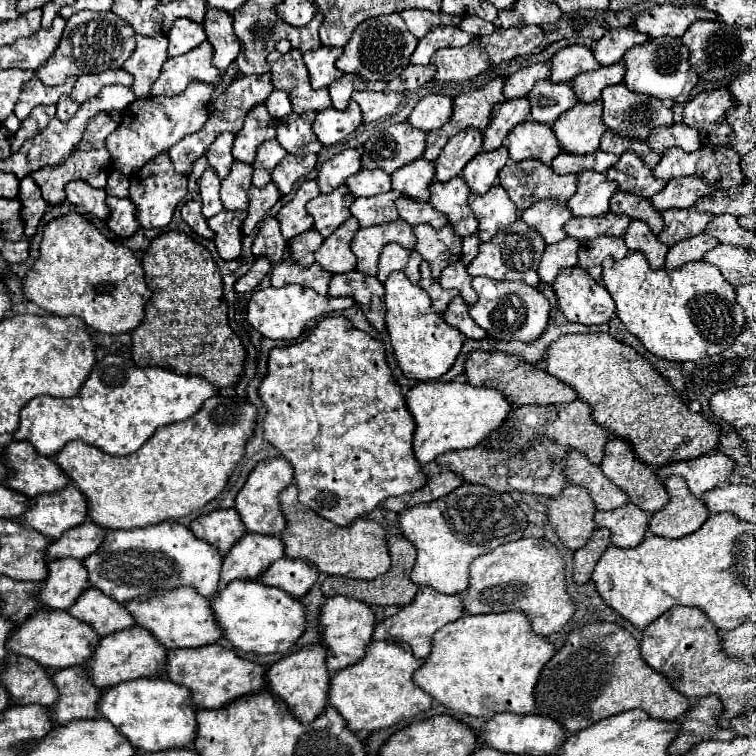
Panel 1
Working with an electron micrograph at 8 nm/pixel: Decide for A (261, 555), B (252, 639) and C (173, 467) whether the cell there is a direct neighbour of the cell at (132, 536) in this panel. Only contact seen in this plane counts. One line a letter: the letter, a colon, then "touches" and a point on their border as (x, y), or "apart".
A: touches (220, 571)
B: touches (216, 593)
C: touches (141, 527)

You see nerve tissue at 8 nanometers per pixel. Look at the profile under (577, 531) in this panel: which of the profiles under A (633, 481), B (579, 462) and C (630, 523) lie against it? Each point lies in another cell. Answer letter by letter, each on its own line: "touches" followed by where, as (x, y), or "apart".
A: apart
B: touches (588, 492)
C: touches (594, 519)

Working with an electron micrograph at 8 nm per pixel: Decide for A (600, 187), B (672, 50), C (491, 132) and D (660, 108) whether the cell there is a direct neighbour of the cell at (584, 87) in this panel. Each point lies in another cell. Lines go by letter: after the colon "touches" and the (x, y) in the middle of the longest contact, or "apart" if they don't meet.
A: apart
B: touches (624, 71)
C: apart
D: touches (609, 86)

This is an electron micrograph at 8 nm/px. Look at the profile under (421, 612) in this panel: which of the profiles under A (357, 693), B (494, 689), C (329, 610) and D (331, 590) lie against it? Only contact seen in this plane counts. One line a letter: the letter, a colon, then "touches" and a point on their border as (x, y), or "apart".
A: touches (402, 642)
B: touches (438, 630)
C: touches (374, 629)
D: touches (412, 599)

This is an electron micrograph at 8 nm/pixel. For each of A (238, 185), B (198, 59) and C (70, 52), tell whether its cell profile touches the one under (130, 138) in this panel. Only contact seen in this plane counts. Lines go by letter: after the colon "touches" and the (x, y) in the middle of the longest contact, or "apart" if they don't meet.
A: apart
B: touches (184, 89)
C: apart

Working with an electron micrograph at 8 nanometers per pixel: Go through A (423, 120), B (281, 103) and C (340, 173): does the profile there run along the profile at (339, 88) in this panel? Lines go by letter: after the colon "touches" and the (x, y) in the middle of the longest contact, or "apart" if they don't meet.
A: apart
B: apart
C: apart

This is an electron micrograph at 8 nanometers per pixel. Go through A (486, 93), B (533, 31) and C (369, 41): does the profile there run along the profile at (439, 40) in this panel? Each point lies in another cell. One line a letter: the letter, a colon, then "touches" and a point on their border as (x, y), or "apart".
A: apart
B: touches (451, 46)
C: touches (413, 52)

